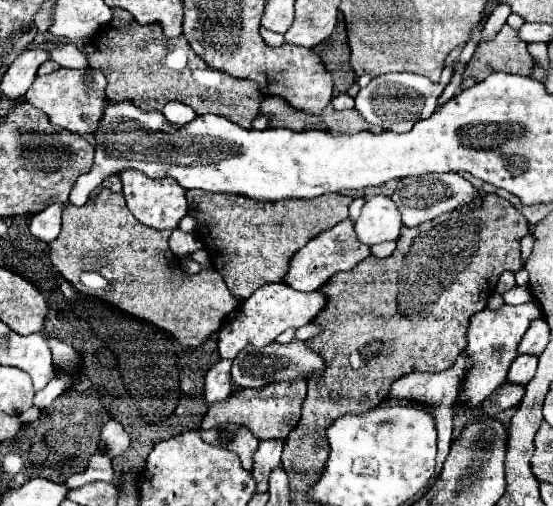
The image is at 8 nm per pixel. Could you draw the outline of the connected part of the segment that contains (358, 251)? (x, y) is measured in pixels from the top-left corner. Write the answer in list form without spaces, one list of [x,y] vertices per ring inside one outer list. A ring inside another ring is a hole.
[[[346,218],[332,226],[330,230],[324,230],[316,238],[312,238],[304,248],[300,248],[290,264],[288,264],[288,274],[284,278],[284,284],[288,284],[294,290],[318,290],[322,288],[336,272],[340,270],[352,270],[358,262],[362,262],[366,256],[370,256],[370,248],[362,242],[358,242],[354,234],[354,224]]]

